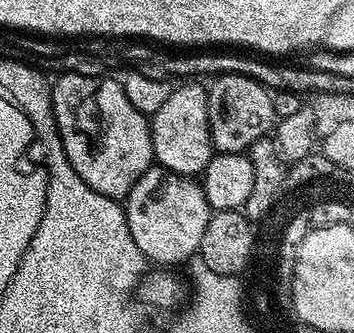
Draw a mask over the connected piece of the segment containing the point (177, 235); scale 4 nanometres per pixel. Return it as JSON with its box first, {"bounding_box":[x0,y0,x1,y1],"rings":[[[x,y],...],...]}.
{"bounding_box":[122,164,214,268],"rings":[[[159,164],[149,166],[138,184],[130,188],[122,205],[138,252],[142,252],[149,263],[157,262],[156,266],[160,268],[176,268],[172,266],[194,258],[206,233],[206,224],[210,224],[214,213],[206,200],[203,185],[195,177],[179,174]]]}

